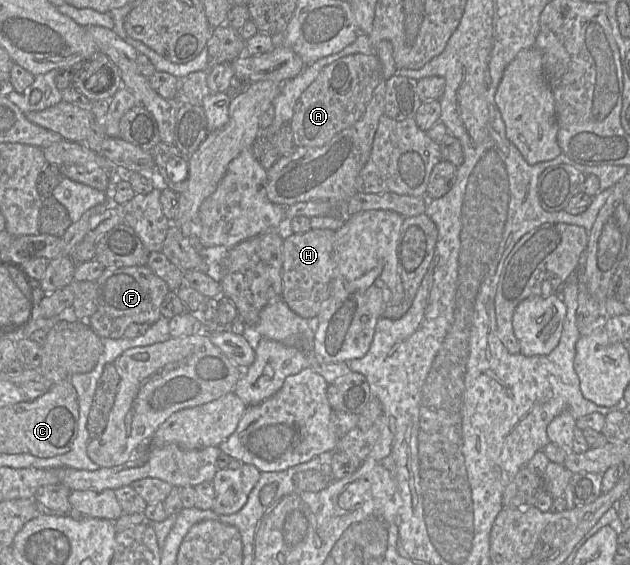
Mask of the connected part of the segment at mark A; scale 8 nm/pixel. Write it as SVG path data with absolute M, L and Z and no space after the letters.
M353 54L324 67L316 80L302 93L295 104L294 114L290 121L295 146L321 147L337 133L355 124L365 113L373 92L382 79L382 65L376 54Z

